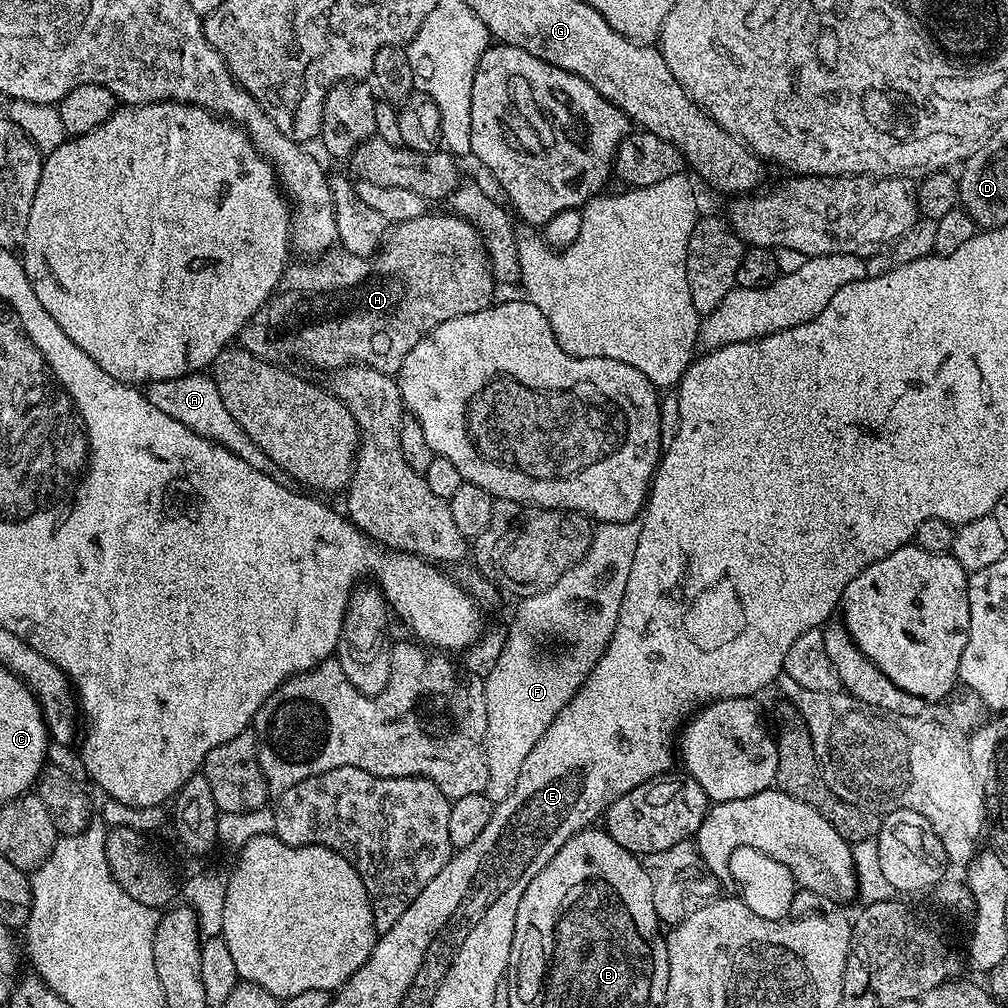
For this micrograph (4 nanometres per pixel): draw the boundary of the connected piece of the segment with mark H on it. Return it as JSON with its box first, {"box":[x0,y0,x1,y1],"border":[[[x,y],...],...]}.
{"box":[239,214,498,373],"border":[[[426,214],[422,218],[410,218],[410,222],[395,225],[387,233],[384,243],[373,256],[355,256],[343,250],[329,250],[322,256],[309,259],[307,262],[300,262],[304,264],[289,263],[288,267],[284,269],[278,286],[270,294],[270,298],[266,298],[263,306],[240,331],[239,347],[256,358],[268,360],[272,364],[297,360],[300,364],[309,364],[312,368],[328,368],[327,370],[347,368],[349,364],[365,364],[379,372],[399,373],[402,362],[406,362],[406,354],[410,354],[410,350],[414,350],[414,346],[418,346],[418,342],[422,342],[422,338],[426,338],[426,334],[430,334],[430,330],[434,330],[442,322],[450,322],[450,318],[458,318],[462,314],[474,314],[478,310],[491,308],[494,303],[492,295],[498,291],[496,277],[492,275],[492,263],[488,261],[488,252],[484,248],[484,243],[476,227],[463,220],[461,216],[432,215]]]}

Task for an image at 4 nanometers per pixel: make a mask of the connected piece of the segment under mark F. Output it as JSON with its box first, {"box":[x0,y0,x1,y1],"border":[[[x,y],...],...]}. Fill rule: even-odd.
{"box":[483,519,642,802],"border":[[[639,519],[627,520],[621,524],[600,524],[592,533],[592,541],[590,542],[590,550],[586,550],[586,554],[574,566],[570,566],[570,570],[566,570],[566,574],[562,574],[562,578],[558,578],[558,582],[554,582],[554,586],[550,586],[550,590],[542,590],[542,594],[534,594],[533,596],[523,597],[519,601],[520,604],[516,608],[516,621],[512,624],[512,633],[507,633],[504,648],[501,650],[501,657],[498,658],[497,665],[494,666],[487,676],[483,677],[484,693],[486,694],[486,738],[484,739],[484,757],[486,758],[486,786],[484,787],[484,795],[488,796],[493,802],[499,802],[502,798],[506,798],[506,794],[510,794],[510,790],[514,790],[514,782],[518,782],[518,770],[522,770],[522,762],[526,762],[530,750],[534,750],[534,746],[538,746],[538,738],[542,738],[542,734],[546,734],[546,726],[550,726],[550,722],[554,722],[554,718],[562,710],[562,706],[566,706],[571,700],[572,695],[582,686],[584,677],[598,662],[598,658],[604,653],[604,647],[610,642],[610,638],[614,634],[614,626],[618,626],[618,610],[622,610],[622,594],[626,594],[626,581],[630,578],[630,566],[634,563],[634,550],[638,550],[638,538],[642,534],[642,523]],[[532,636],[561,636],[566,643],[572,644],[565,650],[561,656],[540,656],[540,652],[536,649],[536,640]]]}

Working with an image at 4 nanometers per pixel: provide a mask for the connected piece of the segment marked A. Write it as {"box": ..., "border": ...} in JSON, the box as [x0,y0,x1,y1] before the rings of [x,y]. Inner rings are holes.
{"box":[146,374,269,469],"border":[[[193,374],[182,378],[149,380],[146,385],[146,395],[157,410],[162,410],[162,414],[174,418],[174,422],[182,422],[182,426],[194,430],[194,434],[213,440],[215,444],[220,444],[226,450],[238,454],[238,458],[250,462],[250,466],[262,469],[269,467],[269,459],[260,452],[258,446],[243,432],[242,426],[226,410],[218,386],[215,385],[211,375]]]}

